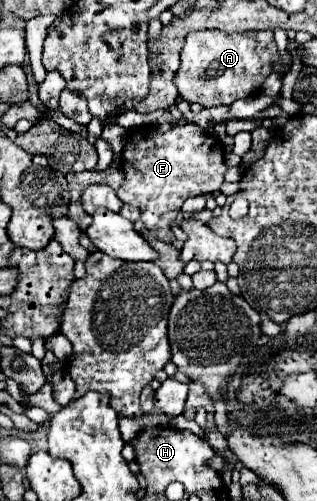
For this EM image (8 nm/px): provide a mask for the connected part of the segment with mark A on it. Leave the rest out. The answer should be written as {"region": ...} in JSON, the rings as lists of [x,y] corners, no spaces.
{"region":[[[192,31],[186,37],[186,43],[180,53],[176,87],[180,97],[190,103],[200,103],[204,107],[230,105],[236,99],[260,93],[264,79],[272,73],[274,61],[280,61],[280,55],[276,51],[272,31]]]}

